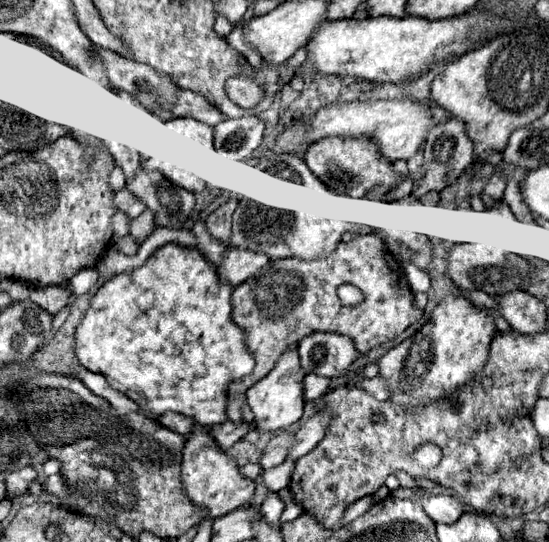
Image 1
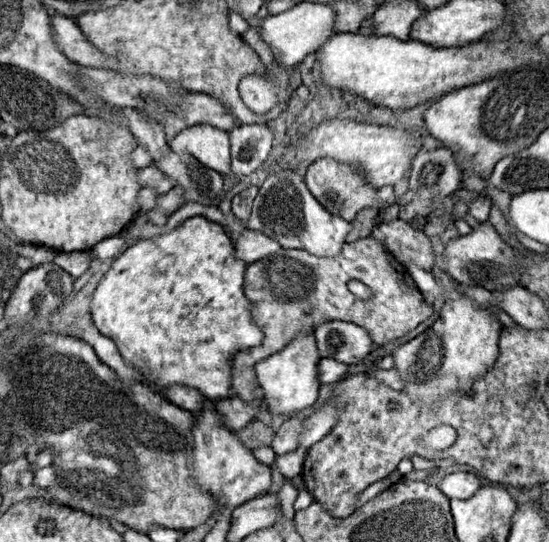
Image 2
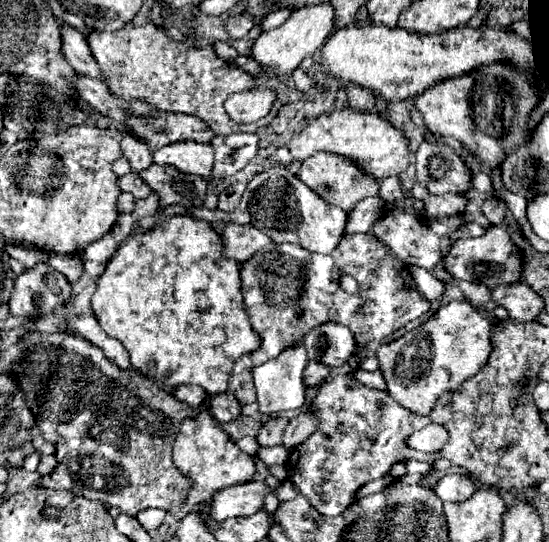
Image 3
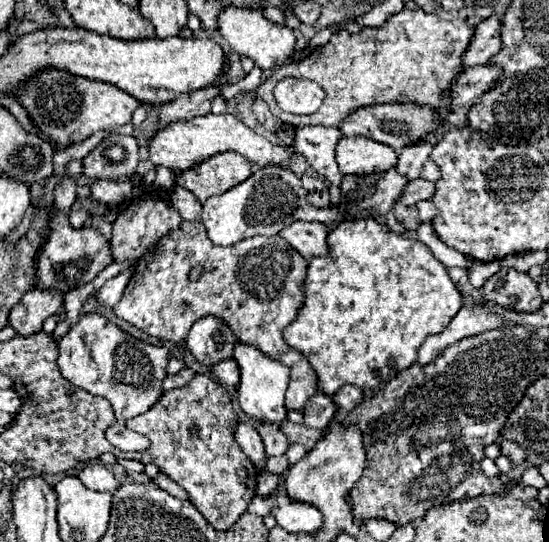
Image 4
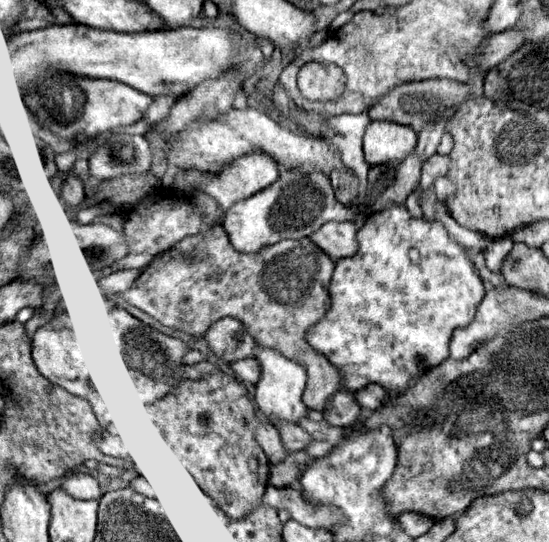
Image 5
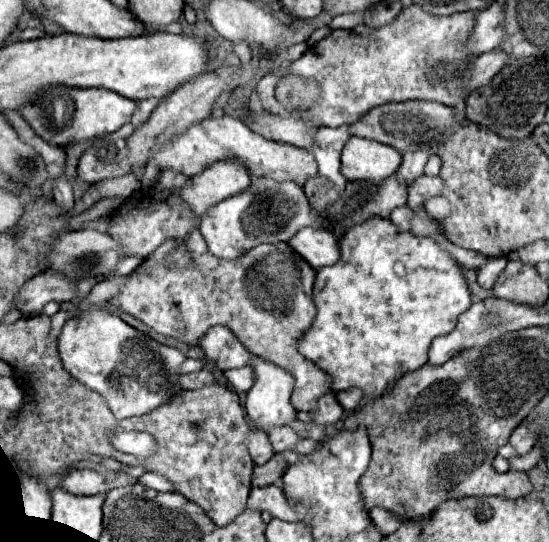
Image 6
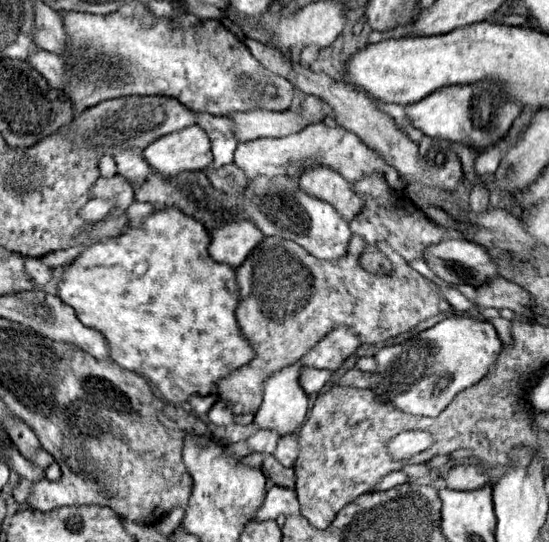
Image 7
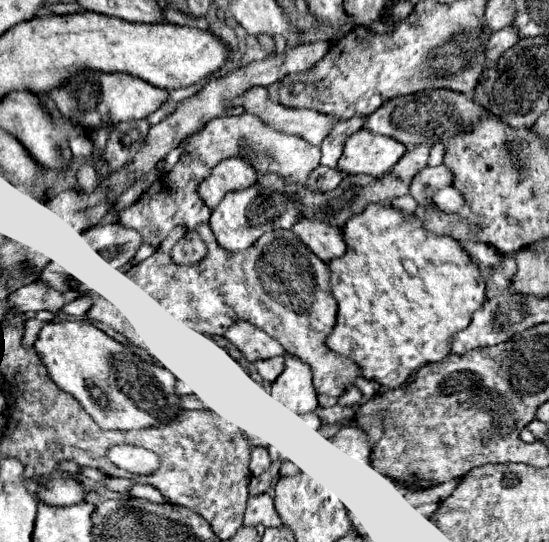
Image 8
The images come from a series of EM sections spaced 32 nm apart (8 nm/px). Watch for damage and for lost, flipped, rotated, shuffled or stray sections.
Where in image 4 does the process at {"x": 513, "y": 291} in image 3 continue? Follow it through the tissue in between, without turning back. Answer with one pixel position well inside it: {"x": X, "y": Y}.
{"x": 28, "y": 316}

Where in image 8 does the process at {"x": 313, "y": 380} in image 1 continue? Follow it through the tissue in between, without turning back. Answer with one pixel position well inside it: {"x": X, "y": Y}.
{"x": 270, "y": 369}

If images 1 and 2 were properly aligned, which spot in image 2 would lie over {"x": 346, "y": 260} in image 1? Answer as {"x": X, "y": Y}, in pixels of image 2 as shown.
{"x": 351, "y": 259}

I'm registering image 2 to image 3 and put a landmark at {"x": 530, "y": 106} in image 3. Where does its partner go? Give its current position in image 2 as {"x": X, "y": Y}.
{"x": 543, "y": 112}

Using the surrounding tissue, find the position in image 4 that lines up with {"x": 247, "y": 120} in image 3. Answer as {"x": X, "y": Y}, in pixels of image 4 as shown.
{"x": 302, "y": 113}

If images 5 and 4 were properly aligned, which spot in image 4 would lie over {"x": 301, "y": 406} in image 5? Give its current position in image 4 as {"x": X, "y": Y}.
{"x": 284, "y": 410}

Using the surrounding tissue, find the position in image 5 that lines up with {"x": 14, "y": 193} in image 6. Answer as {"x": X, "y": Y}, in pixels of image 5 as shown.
{"x": 2, "y": 195}

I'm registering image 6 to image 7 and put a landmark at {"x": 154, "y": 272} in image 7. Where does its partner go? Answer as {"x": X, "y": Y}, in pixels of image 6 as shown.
{"x": 387, "y": 275}

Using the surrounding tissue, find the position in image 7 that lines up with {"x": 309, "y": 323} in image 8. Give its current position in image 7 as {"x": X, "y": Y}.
{"x": 270, "y": 334}

